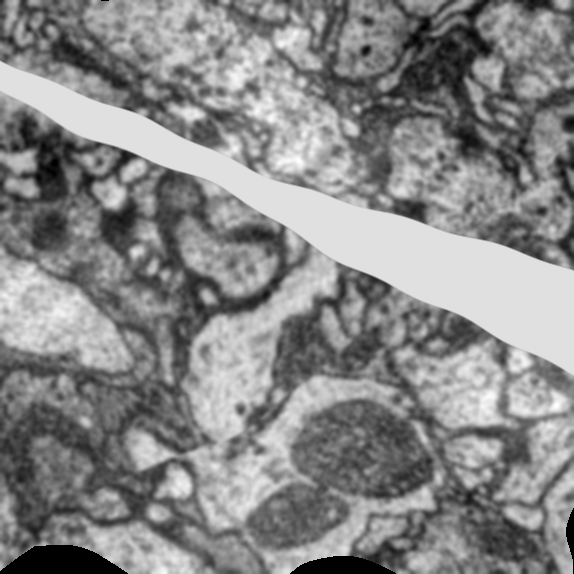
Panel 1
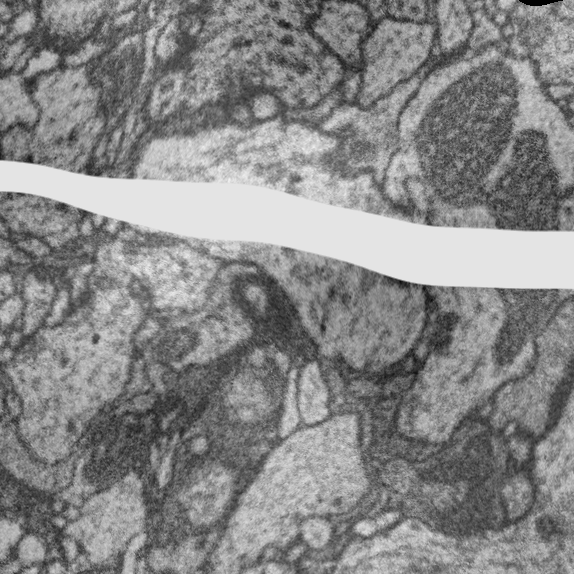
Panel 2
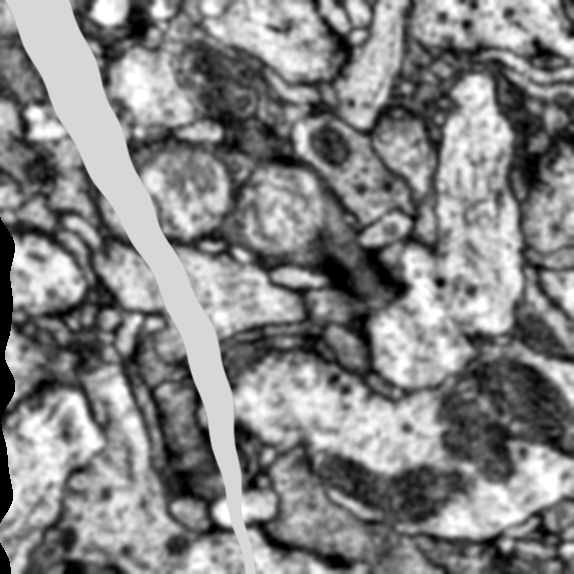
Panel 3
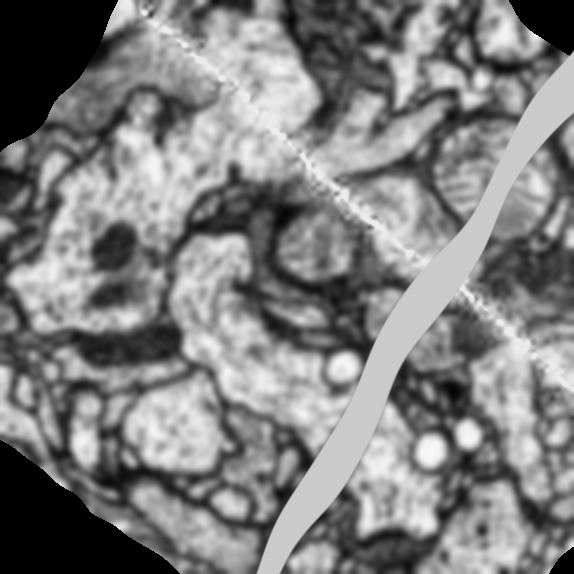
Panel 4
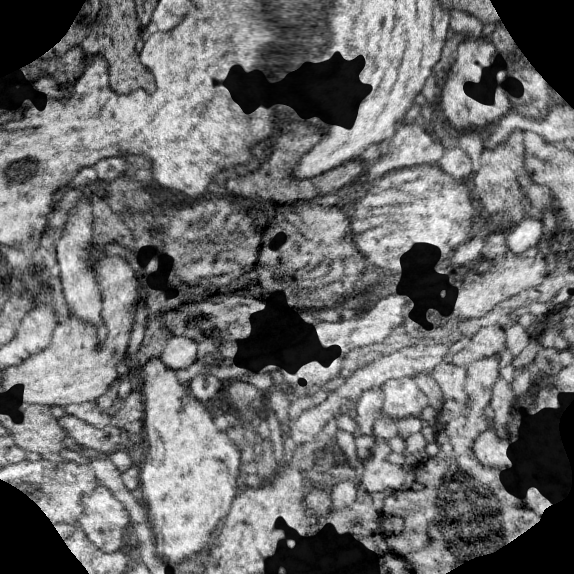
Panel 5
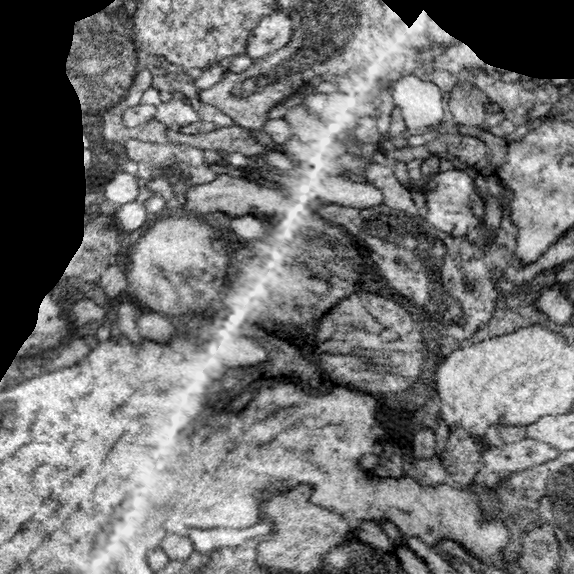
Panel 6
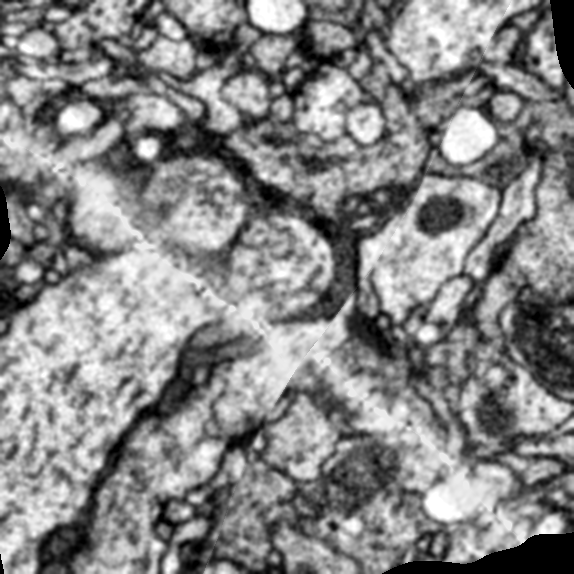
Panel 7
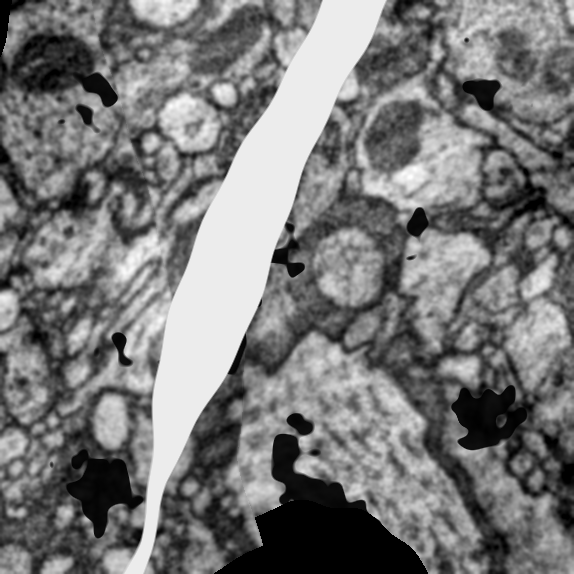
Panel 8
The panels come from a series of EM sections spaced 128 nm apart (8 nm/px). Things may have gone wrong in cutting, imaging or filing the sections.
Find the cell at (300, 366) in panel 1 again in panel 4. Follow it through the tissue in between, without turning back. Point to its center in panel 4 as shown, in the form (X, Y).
(146, 355)

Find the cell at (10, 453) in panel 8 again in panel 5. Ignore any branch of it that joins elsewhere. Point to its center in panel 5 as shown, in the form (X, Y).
(488, 339)

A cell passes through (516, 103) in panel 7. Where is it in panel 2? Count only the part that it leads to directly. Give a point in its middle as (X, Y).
(344, 21)

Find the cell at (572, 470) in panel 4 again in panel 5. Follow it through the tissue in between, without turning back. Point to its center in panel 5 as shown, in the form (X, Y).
(343, 494)

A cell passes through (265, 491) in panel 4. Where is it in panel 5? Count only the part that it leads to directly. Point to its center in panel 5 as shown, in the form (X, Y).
(104, 402)

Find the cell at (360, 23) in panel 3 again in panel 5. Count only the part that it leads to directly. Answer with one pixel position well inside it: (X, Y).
(368, 407)

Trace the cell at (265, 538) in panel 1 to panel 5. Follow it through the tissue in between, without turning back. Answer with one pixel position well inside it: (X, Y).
(5, 173)

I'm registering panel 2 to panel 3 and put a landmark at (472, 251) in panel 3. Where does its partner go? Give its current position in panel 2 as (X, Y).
(309, 159)

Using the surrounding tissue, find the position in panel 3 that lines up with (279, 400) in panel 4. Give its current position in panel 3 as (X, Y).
(505, 219)

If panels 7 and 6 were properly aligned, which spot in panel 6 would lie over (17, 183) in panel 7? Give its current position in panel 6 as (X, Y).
(102, 220)

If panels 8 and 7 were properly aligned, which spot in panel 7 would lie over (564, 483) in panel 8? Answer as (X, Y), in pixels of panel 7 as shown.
(171, 556)

